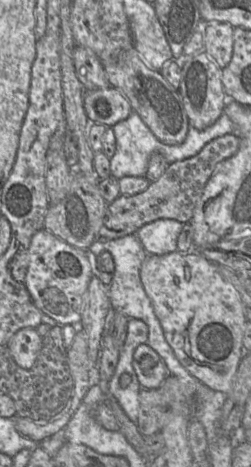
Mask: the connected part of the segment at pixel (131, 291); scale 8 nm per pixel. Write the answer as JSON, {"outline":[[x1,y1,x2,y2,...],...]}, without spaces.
{"outline":[[129,234,112,240,96,239,90,245,89,250,96,256,100,255,104,251,107,251,113,257,115,265,114,275,107,289,107,295,112,309,128,318,140,319,146,323,148,326,148,339,146,344,150,346,165,363,167,363,167,360,171,360,171,357,174,357,176,363,183,367,175,356,173,349,166,341,163,329,154,313,152,302,147,296,142,285,140,270,142,263,147,258,148,254,144,250,136,235]]}

